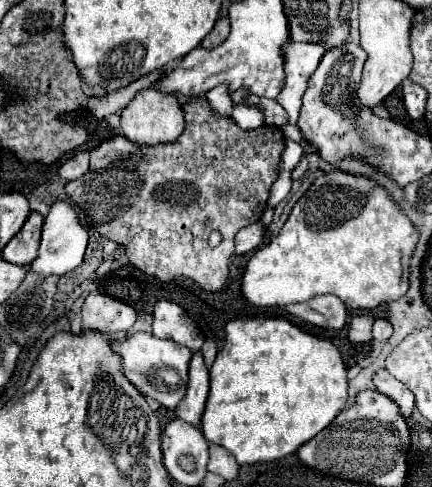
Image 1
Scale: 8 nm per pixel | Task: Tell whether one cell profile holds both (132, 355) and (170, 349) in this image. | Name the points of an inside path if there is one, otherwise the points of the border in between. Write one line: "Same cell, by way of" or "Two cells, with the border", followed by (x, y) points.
Same cell, by way of (156, 347)

